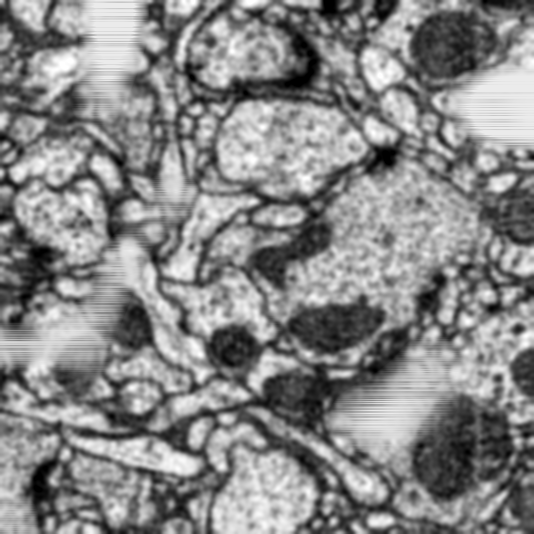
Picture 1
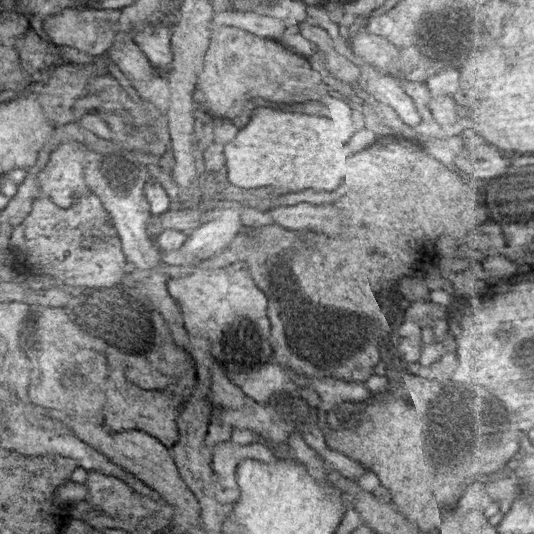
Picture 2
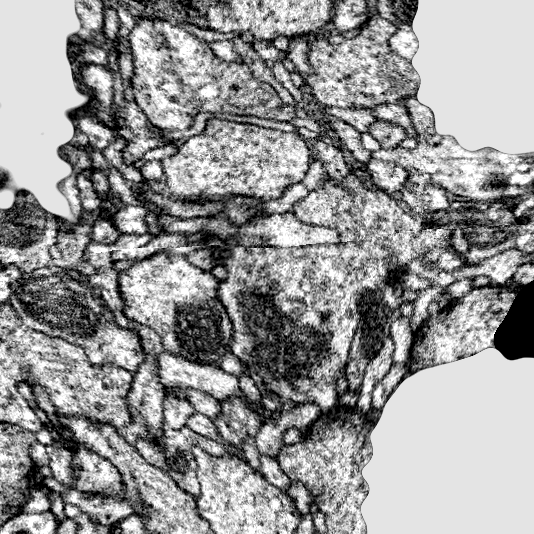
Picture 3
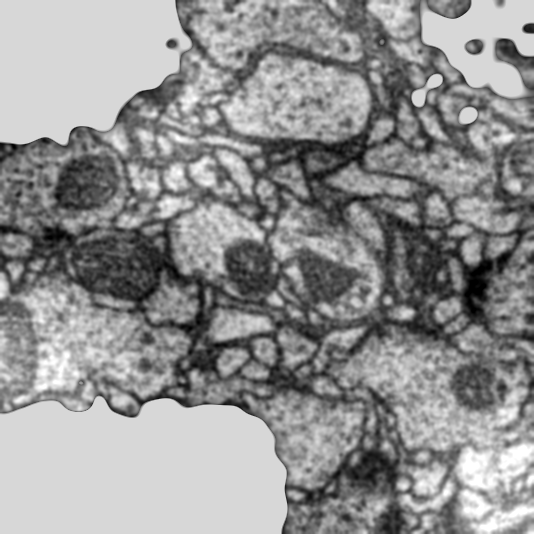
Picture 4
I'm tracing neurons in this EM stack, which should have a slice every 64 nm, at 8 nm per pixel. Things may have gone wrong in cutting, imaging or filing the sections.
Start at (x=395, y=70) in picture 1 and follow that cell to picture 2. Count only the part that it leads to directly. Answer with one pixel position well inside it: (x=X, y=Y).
(x=376, y=51)

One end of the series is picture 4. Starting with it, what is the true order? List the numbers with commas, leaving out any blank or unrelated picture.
4, 3, 2, 1

